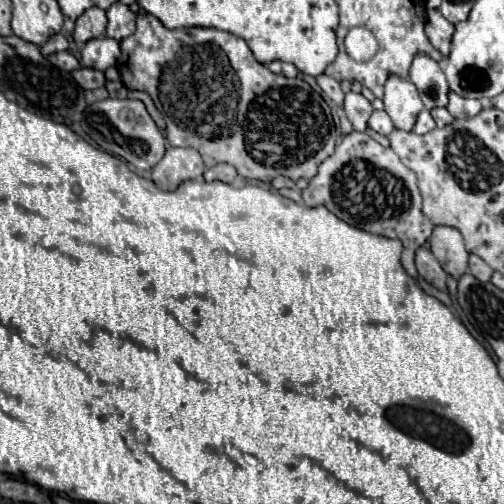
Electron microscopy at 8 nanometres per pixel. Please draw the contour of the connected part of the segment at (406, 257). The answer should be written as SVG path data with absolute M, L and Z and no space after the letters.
M364 132L344 136L342 144L336 146L336 152L320 164L318 174L310 180L308 188L302 192L302 198L306 206L326 206L350 226L400 240L404 244L402 266L408 276L418 280L414 254L428 242L434 224L428 222L422 212L422 194L418 190L416 174L400 162L392 148L380 146Z

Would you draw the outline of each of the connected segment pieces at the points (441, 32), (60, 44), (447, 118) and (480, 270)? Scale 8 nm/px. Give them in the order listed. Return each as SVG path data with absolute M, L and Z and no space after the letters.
M428 10L426 20L426 36L432 42L436 50L440 50L444 56L450 52L450 38L454 34L454 24L450 24L438 10Z
M60 32L60 34L54 34L54 36L40 48L40 52L42 52L44 56L50 56L50 54L62 52L62 50L66 50L66 48L68 48L68 42L66 42L64 34Z
M434 108L430 114L432 114L432 118L436 120L438 128L444 128L444 126L448 126L448 124L452 124L452 122L454 122L454 118L448 114L448 110L446 110L446 108Z
M470 256L470 266L468 266L468 272L474 276L474 278L478 278L480 282L490 282L490 278L492 278L492 268L482 260L482 258L478 258L478 256Z

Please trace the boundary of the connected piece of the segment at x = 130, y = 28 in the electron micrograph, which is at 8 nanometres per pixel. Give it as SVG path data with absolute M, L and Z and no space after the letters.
M116 2L108 8L108 28L106 28L106 36L114 38L114 40L124 40L134 32L134 20L136 14L130 12L128 6Z

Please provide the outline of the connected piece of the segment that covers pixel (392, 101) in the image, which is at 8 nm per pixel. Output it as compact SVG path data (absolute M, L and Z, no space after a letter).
M390 76L384 86L384 110L392 118L394 126L404 132L412 132L416 124L416 114L424 108L420 102L416 86L398 76Z

